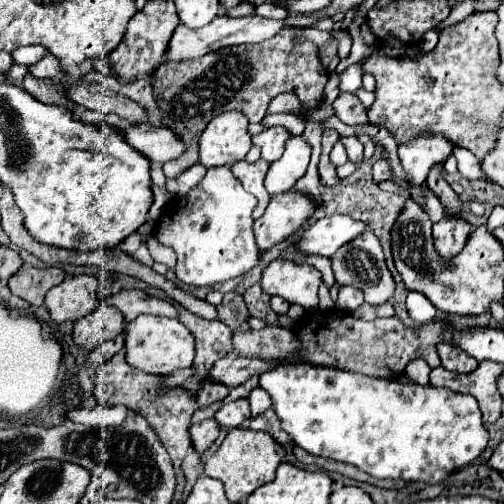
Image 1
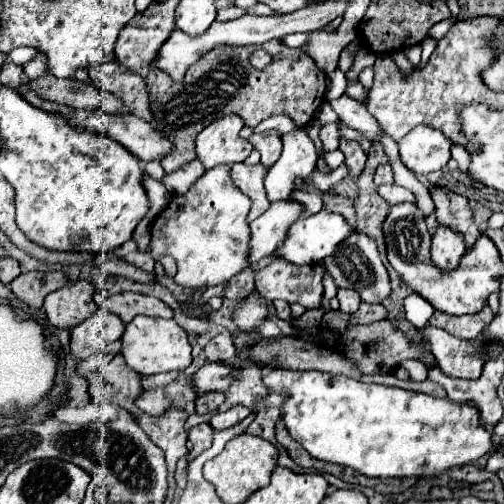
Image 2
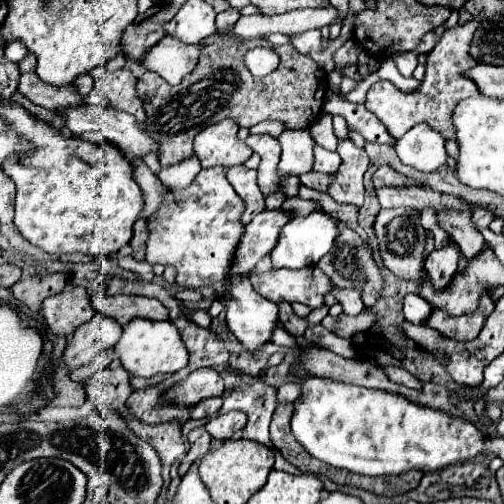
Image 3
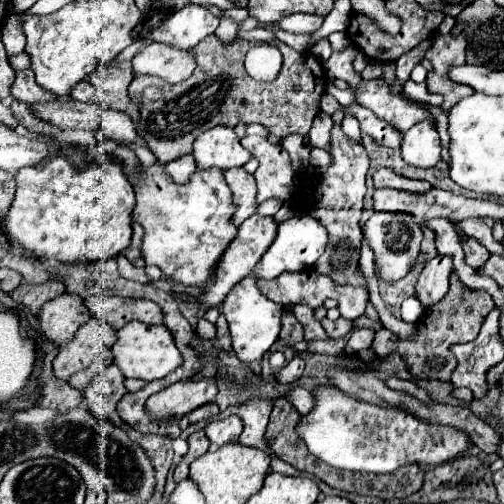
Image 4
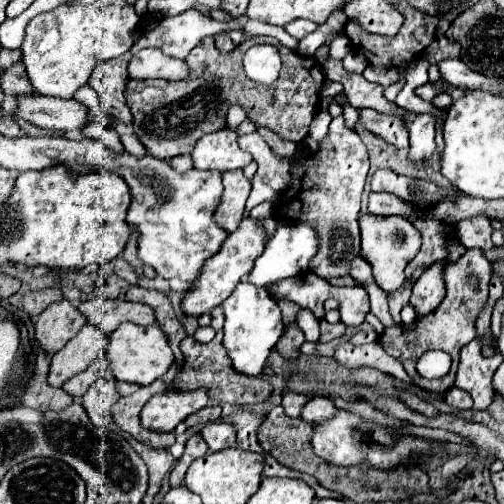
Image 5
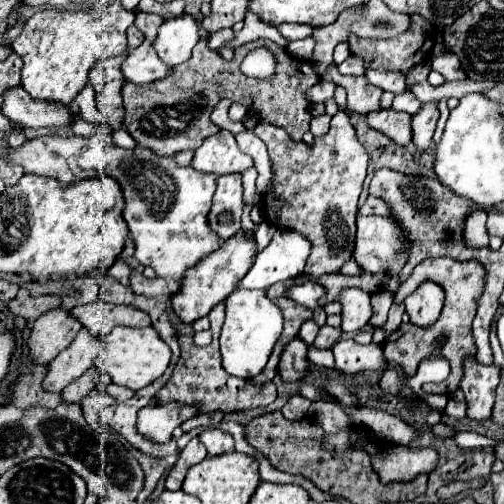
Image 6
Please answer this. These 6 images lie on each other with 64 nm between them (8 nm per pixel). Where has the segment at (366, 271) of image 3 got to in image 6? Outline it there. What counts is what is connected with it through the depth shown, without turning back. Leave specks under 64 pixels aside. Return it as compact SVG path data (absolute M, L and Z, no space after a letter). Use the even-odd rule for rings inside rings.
M337 86L334 99L341 110L332 118L330 130L324 136L314 138L312 144L294 142L282 128L270 122L260 122L254 128L254 134L268 146L274 172L270 188L260 200L262 216L278 228L294 232L306 230L304 234L314 236L314 240L310 240L312 250L304 268L304 274L310 276L334 274L352 258L358 196L362 192L368 166L368 154L358 142L346 114L346 91L343 87Z

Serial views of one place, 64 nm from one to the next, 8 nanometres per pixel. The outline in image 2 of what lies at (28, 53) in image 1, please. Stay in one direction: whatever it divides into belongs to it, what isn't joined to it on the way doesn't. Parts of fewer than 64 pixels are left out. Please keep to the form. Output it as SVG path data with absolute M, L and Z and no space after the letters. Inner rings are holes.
M20 46L20 48L12 48L10 52L8 52L8 56L10 56L10 62L14 62L14 64L26 64L32 56L36 56L38 52L34 50L34 48L28 48L28 46Z

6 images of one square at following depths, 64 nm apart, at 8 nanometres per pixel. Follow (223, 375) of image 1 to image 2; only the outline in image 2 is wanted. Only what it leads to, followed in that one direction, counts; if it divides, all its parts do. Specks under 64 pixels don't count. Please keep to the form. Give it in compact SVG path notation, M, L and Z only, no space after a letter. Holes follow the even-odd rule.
M206 364L202 366L194 376L192 376L192 386L194 386L194 392L200 396L200 394L206 394L206 392L226 392L230 382L232 382L232 376L230 376L230 366L224 366L224 364Z

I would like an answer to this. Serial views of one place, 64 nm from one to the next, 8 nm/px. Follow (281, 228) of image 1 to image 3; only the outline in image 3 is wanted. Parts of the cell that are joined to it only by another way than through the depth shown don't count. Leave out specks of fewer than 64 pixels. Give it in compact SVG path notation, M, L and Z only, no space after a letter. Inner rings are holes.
M264 210L248 226L244 226L244 234L234 252L228 278L248 274L258 260L268 256L268 252L272 252L272 244L276 244L276 236L280 236L280 228L288 220L290 216L282 210Z

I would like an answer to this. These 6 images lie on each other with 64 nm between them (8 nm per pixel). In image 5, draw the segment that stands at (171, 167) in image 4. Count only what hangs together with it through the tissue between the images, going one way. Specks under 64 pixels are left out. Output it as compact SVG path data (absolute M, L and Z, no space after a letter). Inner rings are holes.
M190 154L174 156L170 162L172 162L172 168L176 168L178 172L186 172L186 170L192 168L192 158L190 158Z

